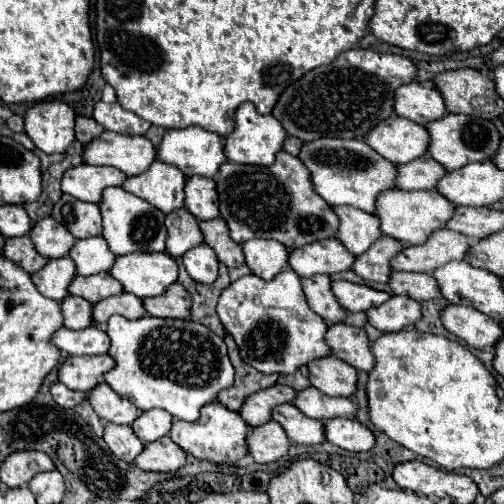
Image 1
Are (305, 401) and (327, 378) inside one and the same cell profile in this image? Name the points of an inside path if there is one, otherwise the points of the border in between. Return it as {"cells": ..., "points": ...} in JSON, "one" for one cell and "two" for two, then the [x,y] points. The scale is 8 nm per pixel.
{"cells":"two","points":[[312,386],[318,389],[318,391],[321,391],[322,393],[329,395],[330,397],[351,398]]}

